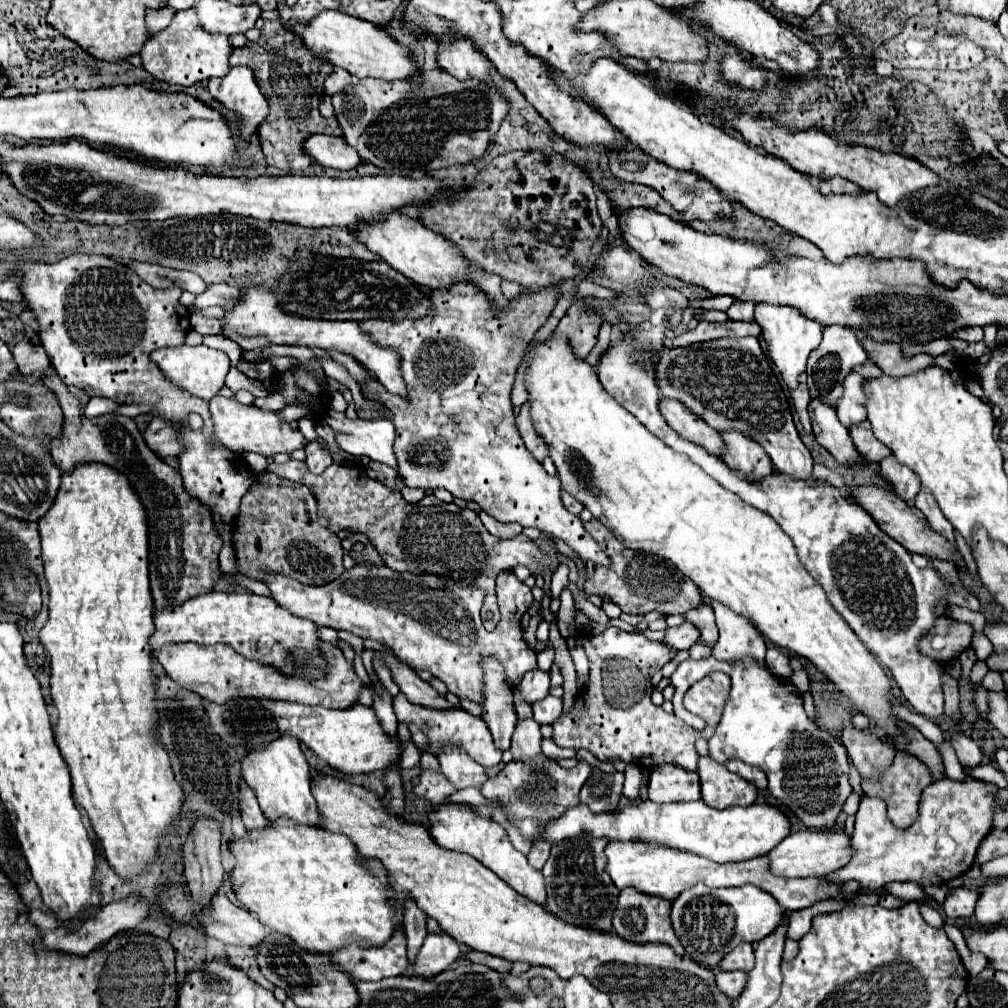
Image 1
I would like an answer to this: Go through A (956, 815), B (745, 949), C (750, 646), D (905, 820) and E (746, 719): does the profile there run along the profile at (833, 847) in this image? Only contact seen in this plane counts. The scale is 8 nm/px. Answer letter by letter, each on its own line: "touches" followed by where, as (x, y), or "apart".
A: touches (847, 863)
B: apart
C: apart
D: apart
E: touches (821, 828)

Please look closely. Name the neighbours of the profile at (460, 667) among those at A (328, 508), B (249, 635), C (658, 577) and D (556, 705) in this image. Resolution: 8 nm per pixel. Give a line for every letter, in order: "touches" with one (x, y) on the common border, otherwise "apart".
A: touches (452, 579)
B: touches (293, 613)
C: apart
D: apart

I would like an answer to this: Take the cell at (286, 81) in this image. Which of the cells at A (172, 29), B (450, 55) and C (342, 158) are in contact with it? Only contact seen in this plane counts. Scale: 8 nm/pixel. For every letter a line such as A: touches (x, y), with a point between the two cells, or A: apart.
A: touches (229, 58)
B: apart
C: touches (314, 134)

